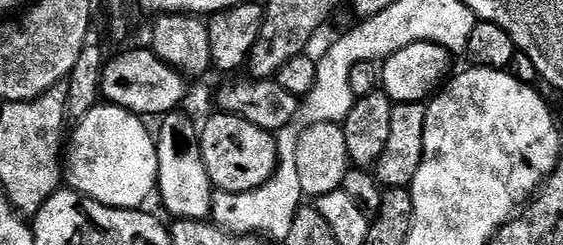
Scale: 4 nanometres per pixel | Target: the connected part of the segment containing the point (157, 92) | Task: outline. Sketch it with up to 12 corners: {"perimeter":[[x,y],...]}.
{"perimeter":[[149,48],[108,57],[104,103],[174,114],[188,79]]}

